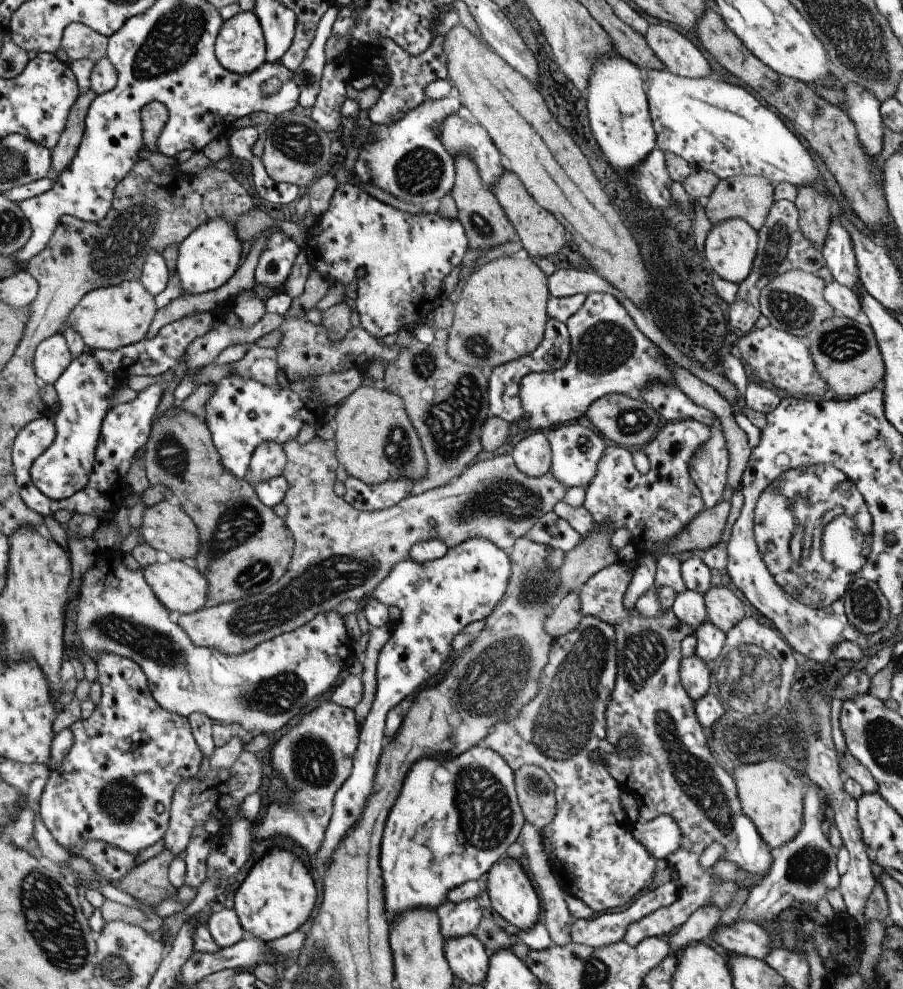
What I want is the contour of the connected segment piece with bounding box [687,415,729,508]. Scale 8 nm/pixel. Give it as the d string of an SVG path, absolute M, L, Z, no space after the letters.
M714 415L708 440L690 457L687 469L706 507L722 500L729 471L729 452L720 419Z

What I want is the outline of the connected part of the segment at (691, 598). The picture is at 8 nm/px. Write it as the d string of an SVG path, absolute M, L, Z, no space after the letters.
M688 588L676 593L673 613L694 630L707 621L707 612L703 595Z

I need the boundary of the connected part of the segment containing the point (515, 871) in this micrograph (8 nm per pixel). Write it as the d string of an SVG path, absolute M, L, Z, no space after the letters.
M505 856L490 867L487 872L487 882L484 883L491 900L491 909L496 910L510 924L528 930L538 922L541 901L521 864L519 859Z

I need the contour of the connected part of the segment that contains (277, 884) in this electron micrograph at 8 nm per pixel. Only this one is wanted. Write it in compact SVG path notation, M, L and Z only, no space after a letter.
M274 847L254 864L234 896L234 910L246 937L254 936L263 941L276 941L298 931L310 918L316 904L318 890L310 869L302 860L284 847Z

